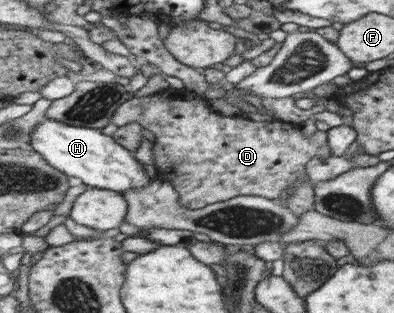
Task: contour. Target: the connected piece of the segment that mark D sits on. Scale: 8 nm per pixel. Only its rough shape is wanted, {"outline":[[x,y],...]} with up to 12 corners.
{"outline":[[167,87],[111,117],[154,135],[157,181],[197,210],[275,200],[327,134],[219,116]]}

